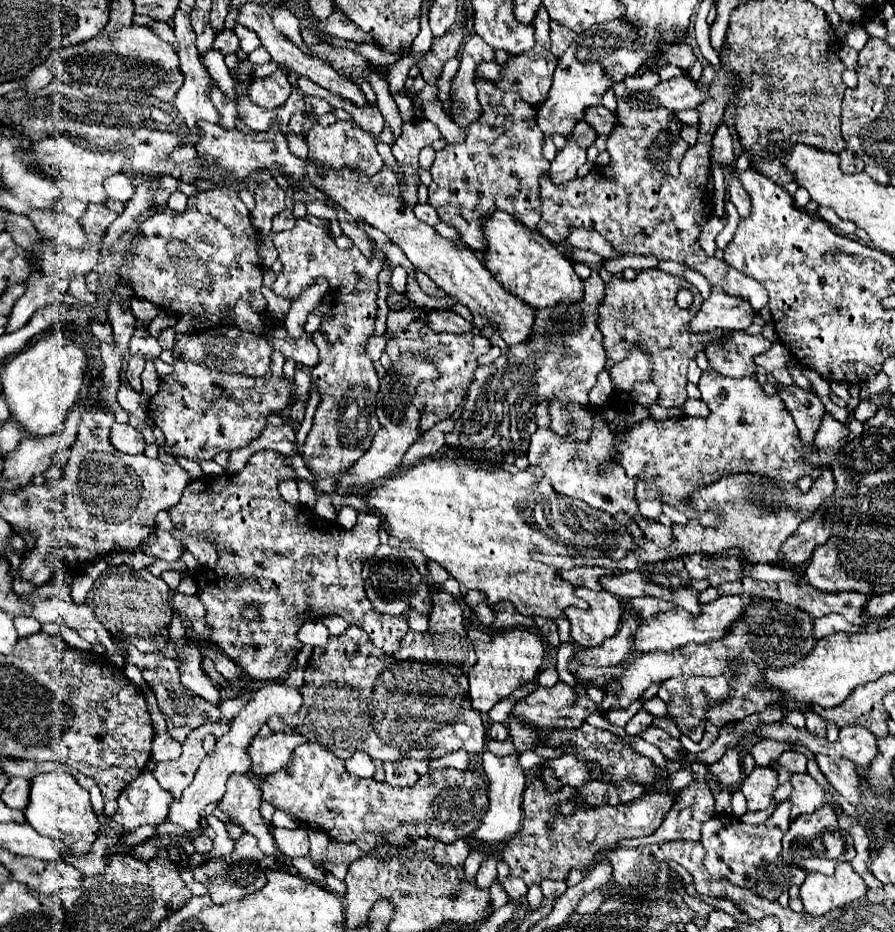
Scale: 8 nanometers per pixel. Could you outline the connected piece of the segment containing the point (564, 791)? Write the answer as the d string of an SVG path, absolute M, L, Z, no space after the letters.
M536 777L524 791L522 797L522 827L502 849L502 861L510 867L512 877L520 877L528 887L540 885L544 879L560 879L566 881L572 867L586 869L598 853L608 847L614 847L620 839L634 839L642 835L650 835L658 829L664 815L670 811L674 797L668 793L644 793L638 799L630 801L622 807L596 807L596 809L580 809L572 817L556 817L552 823L542 825L542 815L552 815L554 805L568 797L574 797L574 787L560 787L556 791L548 791L544 781Z

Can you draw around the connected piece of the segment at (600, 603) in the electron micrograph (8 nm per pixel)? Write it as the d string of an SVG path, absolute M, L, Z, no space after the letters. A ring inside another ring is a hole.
M578 587L576 595L588 603L588 611L568 609L574 643L584 649L590 649L602 645L604 639L614 637L620 629L622 617L620 597L608 591L596 593L586 587Z

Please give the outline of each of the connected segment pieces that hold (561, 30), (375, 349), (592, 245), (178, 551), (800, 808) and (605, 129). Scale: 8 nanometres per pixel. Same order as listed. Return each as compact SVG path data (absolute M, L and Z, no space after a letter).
M550 21L550 41L552 41L552 53L560 59L562 53L568 49L568 45L574 41L576 33L564 25L558 25L558 21Z
M382 333L382 335L374 335L374 337L368 339L368 343L366 343L366 347L364 347L364 353L366 353L372 361L378 361L380 355L384 353L384 349L386 349L386 343L388 343L386 333Z
M584 227L570 229L566 241L568 241L572 247L598 251L598 253L602 253L606 259L616 259L616 257L618 257L618 253L612 253L612 247L608 247L608 243L606 243L594 229L584 229Z
M154 533L148 541L148 545L144 547L146 555L154 555L158 559L166 559L166 561L176 561L180 559L180 555L186 551L184 541L178 541L174 537L170 537L168 533Z
M808 773L792 775L792 787L792 819L802 813L814 813L824 805L824 789Z
M602 105L584 109L584 121L586 121L598 135L608 135L608 133L614 129L614 123L616 123L614 115L612 115L606 107L602 107Z

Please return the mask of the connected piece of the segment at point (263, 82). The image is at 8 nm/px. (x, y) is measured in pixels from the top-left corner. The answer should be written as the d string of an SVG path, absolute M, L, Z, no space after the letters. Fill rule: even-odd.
M276 69L266 79L256 79L252 85L252 101L264 109L274 109L286 101L286 75Z

